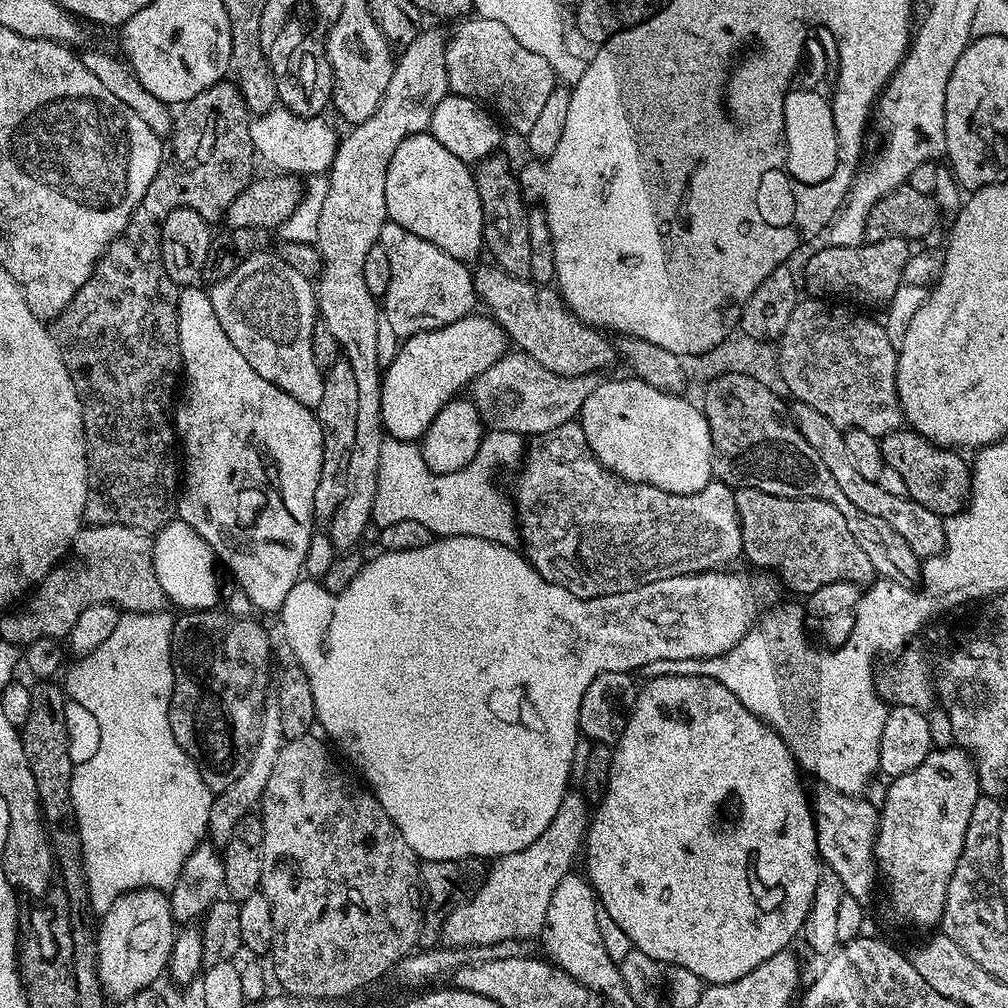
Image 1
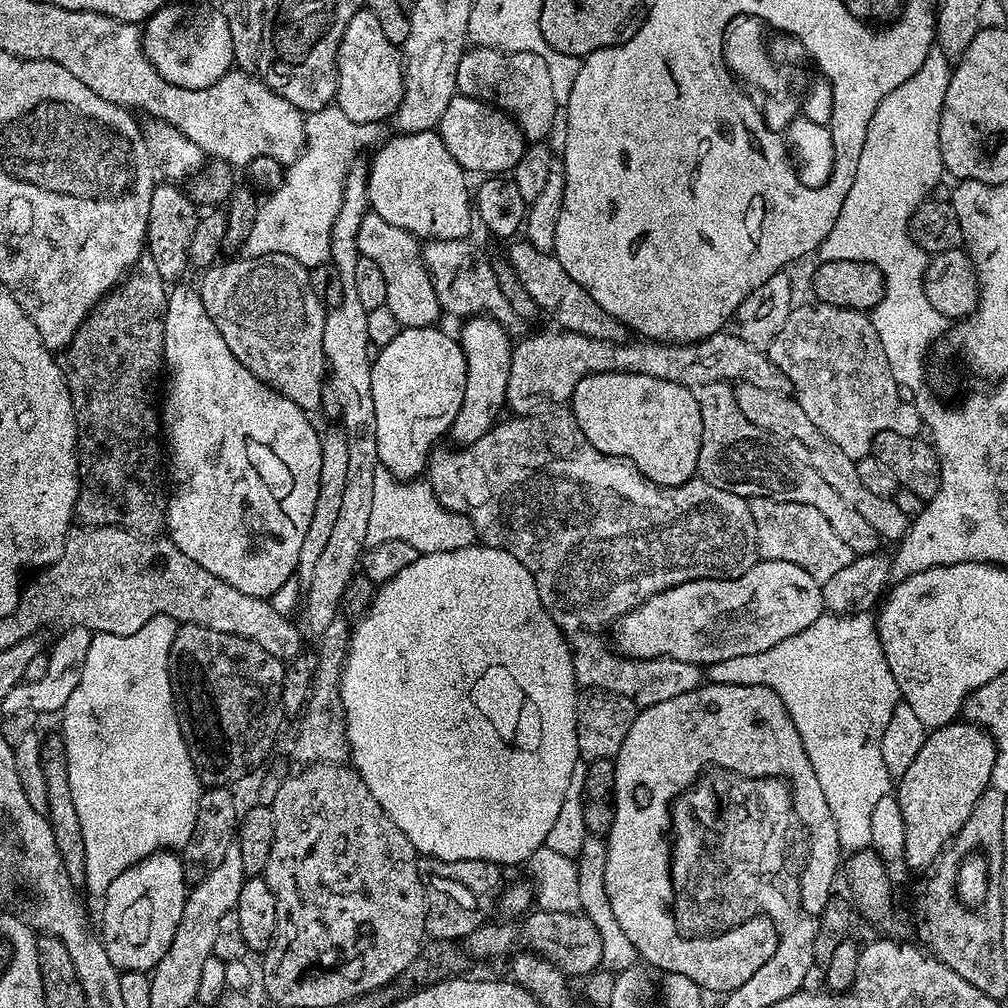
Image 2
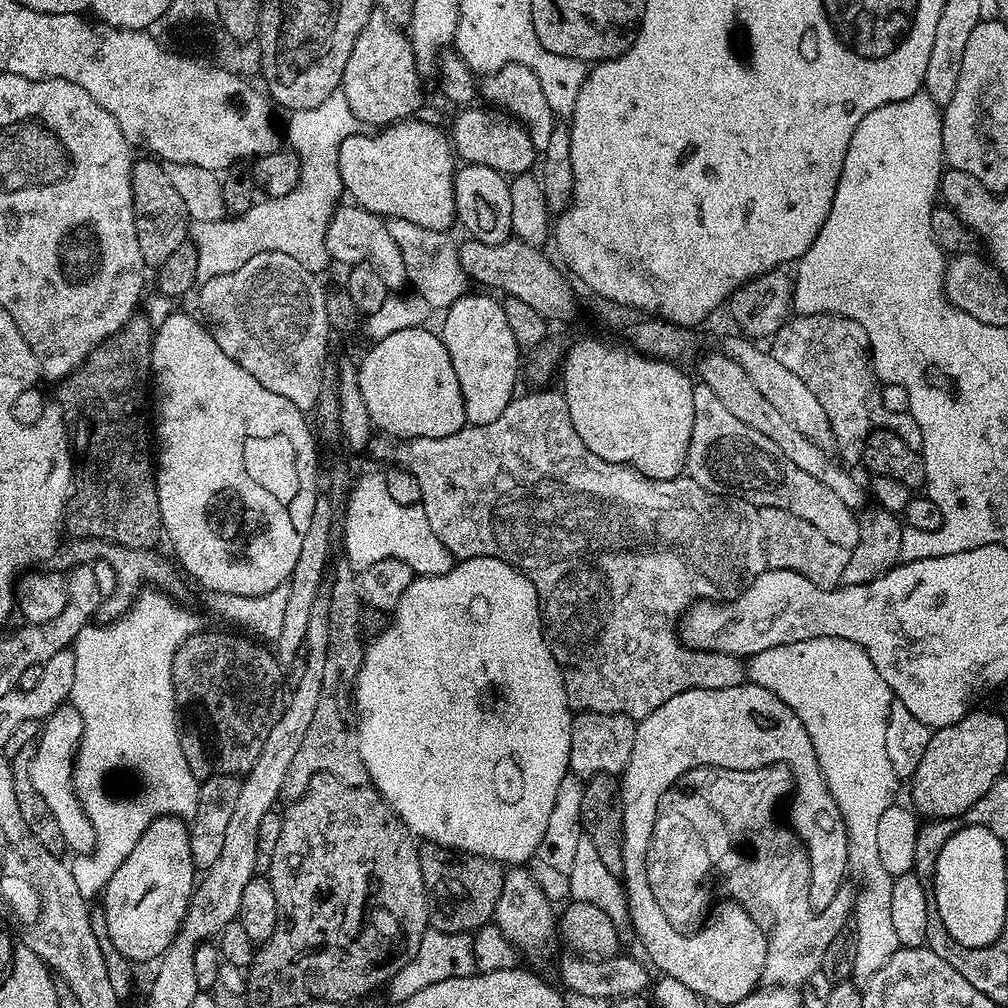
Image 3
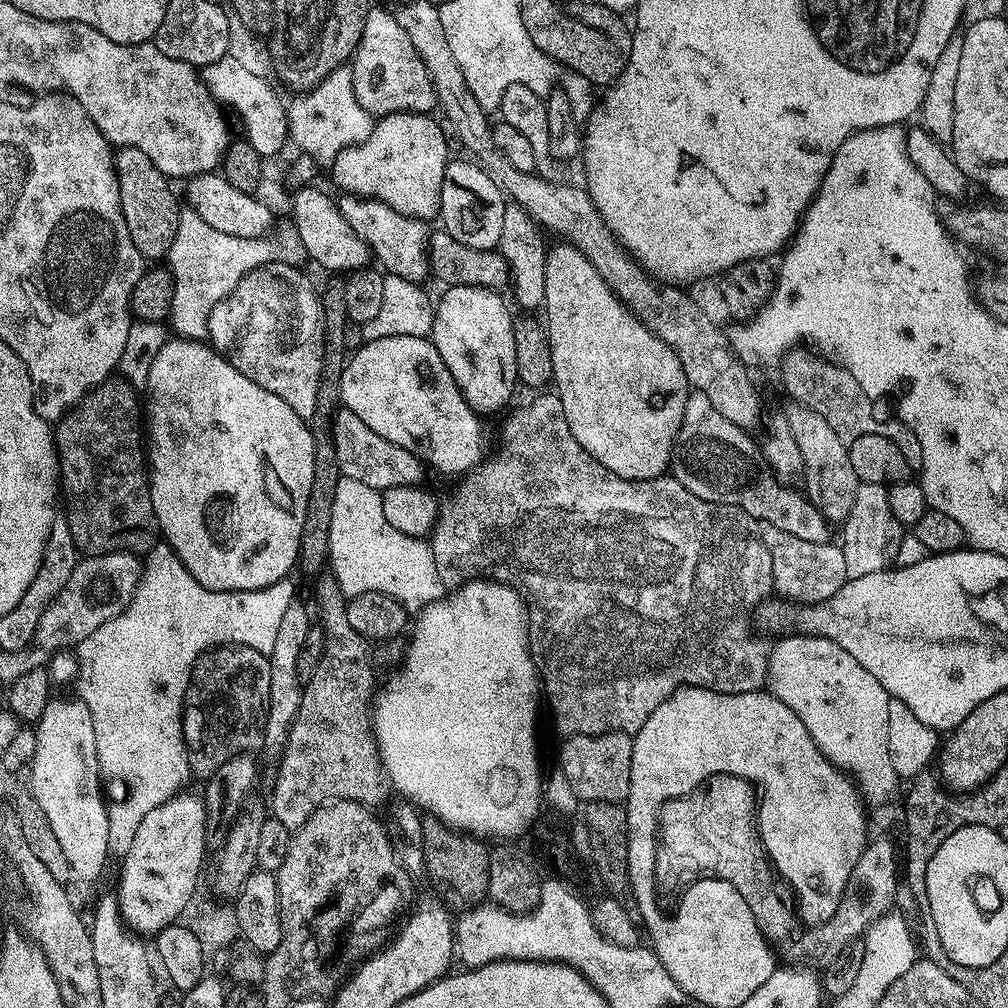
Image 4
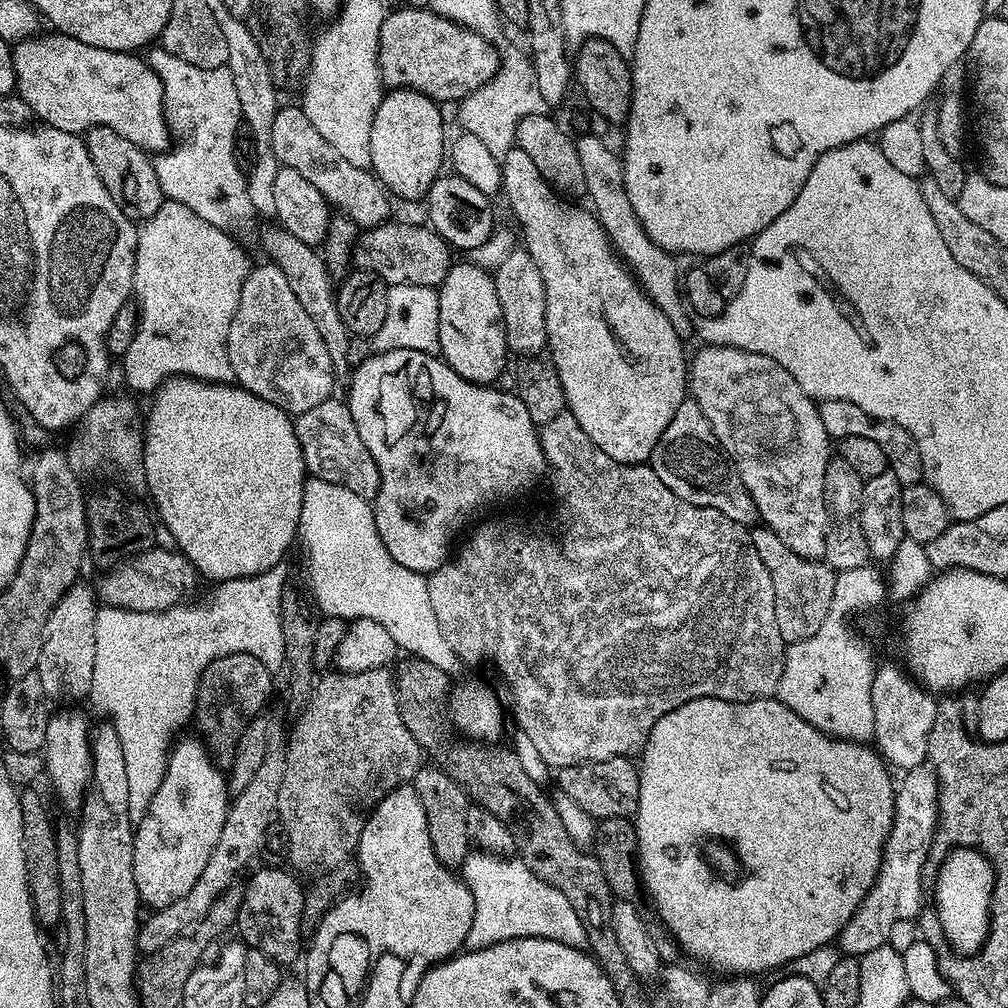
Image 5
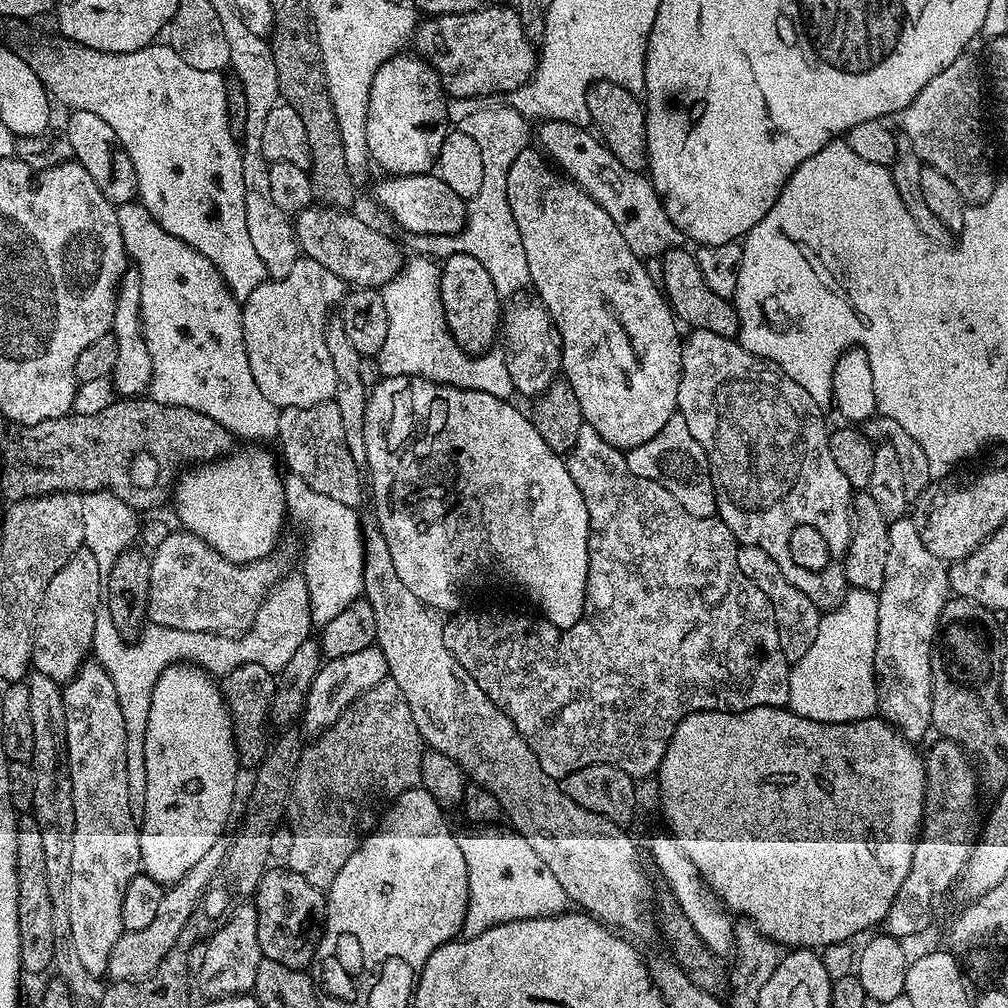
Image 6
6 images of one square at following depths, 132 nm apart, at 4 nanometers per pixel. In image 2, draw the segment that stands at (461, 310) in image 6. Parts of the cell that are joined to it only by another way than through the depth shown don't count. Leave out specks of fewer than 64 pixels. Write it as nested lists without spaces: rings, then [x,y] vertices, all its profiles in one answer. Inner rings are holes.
[[[474,316],[463,321],[464,329],[458,332],[460,347],[464,349],[468,377],[466,394],[462,394],[462,406],[452,422],[450,439],[456,446],[467,446],[478,442],[497,423],[500,408],[502,412],[506,382],[510,374],[510,358],[513,341],[508,341],[509,333],[498,321],[489,316]]]

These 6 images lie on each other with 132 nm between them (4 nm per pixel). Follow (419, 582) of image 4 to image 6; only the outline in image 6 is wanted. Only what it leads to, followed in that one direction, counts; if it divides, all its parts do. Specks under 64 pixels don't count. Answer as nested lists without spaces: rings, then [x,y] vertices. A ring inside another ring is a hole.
[[[288,472],[284,476],[284,502],[289,513],[296,512],[302,527],[308,531],[308,541],[304,544],[304,565],[302,571],[306,578],[306,586],[310,594],[310,614],[313,625],[323,626],[330,622],[350,602],[361,599],[364,591],[364,534],[362,531],[362,516],[359,511],[350,506],[342,506],[342,502],[334,502],[326,494],[318,494],[298,474]]]

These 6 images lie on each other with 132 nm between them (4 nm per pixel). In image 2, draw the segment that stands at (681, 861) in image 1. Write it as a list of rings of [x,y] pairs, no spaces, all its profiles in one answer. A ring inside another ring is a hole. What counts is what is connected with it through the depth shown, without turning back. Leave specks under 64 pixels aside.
[[[704,682],[694,690],[637,711],[614,758],[616,809],[606,837],[605,850],[605,888],[610,910],[645,965],[653,969],[661,968],[660,972],[664,974],[684,974],[705,993],[727,994],[742,986],[742,982],[749,980],[754,970],[758,970],[758,966],[762,966],[762,962],[766,962],[766,958],[774,954],[776,947],[772,945],[772,940],[778,932],[756,932],[756,928],[739,928],[714,942],[686,942],[679,940],[672,932],[668,908],[664,908],[664,904],[668,904],[668,896],[660,896],[660,892],[652,896],[652,872],[664,872],[664,855],[670,843],[669,829],[664,825],[664,800],[668,800],[668,796],[672,796],[676,788],[684,788],[688,780],[696,780],[696,768],[700,768],[704,760],[720,760],[720,764],[728,764],[728,768],[740,768],[740,772],[756,772],[756,776],[760,776],[760,772],[784,772],[784,776],[792,776],[792,784],[796,784],[796,808],[800,808],[802,823],[812,832],[814,845],[808,872],[804,872],[804,900],[799,904],[803,915],[809,918],[819,917],[828,899],[834,895],[832,883],[836,880],[836,867],[839,864],[841,867],[842,864],[842,845],[834,814],[830,814],[830,806],[826,806],[822,786],[818,786],[818,778],[814,775],[814,766],[810,766],[810,758],[806,758],[802,738],[798,738],[798,730],[782,698],[778,698],[778,694],[774,694],[769,688]]]

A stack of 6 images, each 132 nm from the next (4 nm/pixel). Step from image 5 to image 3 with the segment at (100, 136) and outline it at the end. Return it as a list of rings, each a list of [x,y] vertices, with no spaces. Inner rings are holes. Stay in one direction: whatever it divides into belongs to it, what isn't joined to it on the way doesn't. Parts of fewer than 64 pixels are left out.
[[[147,158],[148,160],[137,159],[132,166],[132,197],[134,198],[134,230],[138,238],[138,250],[142,250],[142,258],[149,269],[155,270],[178,250],[178,246],[186,243],[190,236],[190,217],[186,206],[182,202],[182,197],[178,195],[178,190],[170,182],[166,174],[164,164],[159,159]]]

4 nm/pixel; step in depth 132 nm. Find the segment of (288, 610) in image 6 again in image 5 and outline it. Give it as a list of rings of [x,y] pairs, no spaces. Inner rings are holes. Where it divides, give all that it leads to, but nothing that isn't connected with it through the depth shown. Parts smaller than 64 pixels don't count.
[[[283,563],[275,564],[270,570],[266,570],[257,576],[247,576],[244,580],[226,580],[215,585],[216,588],[201,604],[188,604],[192,602],[181,602],[175,604],[173,608],[167,608],[165,612],[131,612],[130,610],[122,610],[121,608],[101,607],[96,613],[96,633],[94,634],[94,682],[92,683],[92,691],[90,700],[93,700],[102,711],[105,712],[107,719],[114,726],[114,730],[118,730],[118,742],[122,744],[122,758],[126,758],[126,779],[130,785],[130,818],[134,822],[138,822],[146,814],[146,810],[150,806],[150,802],[154,798],[154,794],[158,794],[158,786],[162,786],[162,778],[168,769],[168,754],[172,750],[172,745],[177,739],[180,727],[184,723],[191,721],[194,716],[194,689],[198,686],[198,682],[202,678],[202,674],[206,670],[206,666],[210,666],[210,662],[214,662],[218,658],[226,658],[235,652],[245,652],[254,658],[258,658],[258,662],[262,662],[268,667],[268,671],[276,674],[284,667],[284,655],[286,654],[286,646],[282,642],[282,622],[280,621],[280,603],[282,602],[282,594],[286,585],[289,583],[288,572],[284,569]]]

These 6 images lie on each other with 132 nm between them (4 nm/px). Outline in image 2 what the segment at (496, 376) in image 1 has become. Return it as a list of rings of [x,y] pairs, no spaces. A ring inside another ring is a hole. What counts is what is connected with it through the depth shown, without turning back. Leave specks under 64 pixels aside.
[[[724,330],[715,332],[708,340],[698,340],[694,344],[657,342],[643,338],[615,344],[609,340],[586,338],[577,332],[556,332],[532,336],[513,347],[503,401],[512,416],[535,416],[537,412],[567,405],[582,378],[607,372],[646,374],[659,380],[685,384],[693,390],[719,380],[755,384],[759,388],[773,390],[783,389],[786,384],[784,377],[761,349],[748,345],[738,334],[727,336]]]

